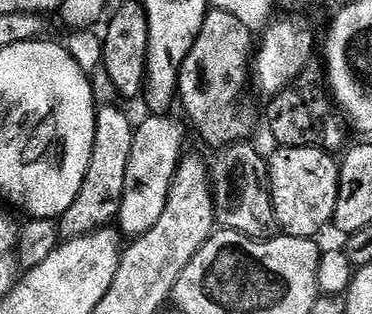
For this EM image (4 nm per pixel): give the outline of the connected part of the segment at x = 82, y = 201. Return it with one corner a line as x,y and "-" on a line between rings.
108,104
97,109
94,148
86,180
82,180
82,188
74,204
70,204
70,208
58,222
59,237
64,242
73,242
75,238
84,238
96,230
111,227
119,219
122,196
126,188
126,164
130,164
130,152
134,148
136,131
134,122
112,106
114,105

